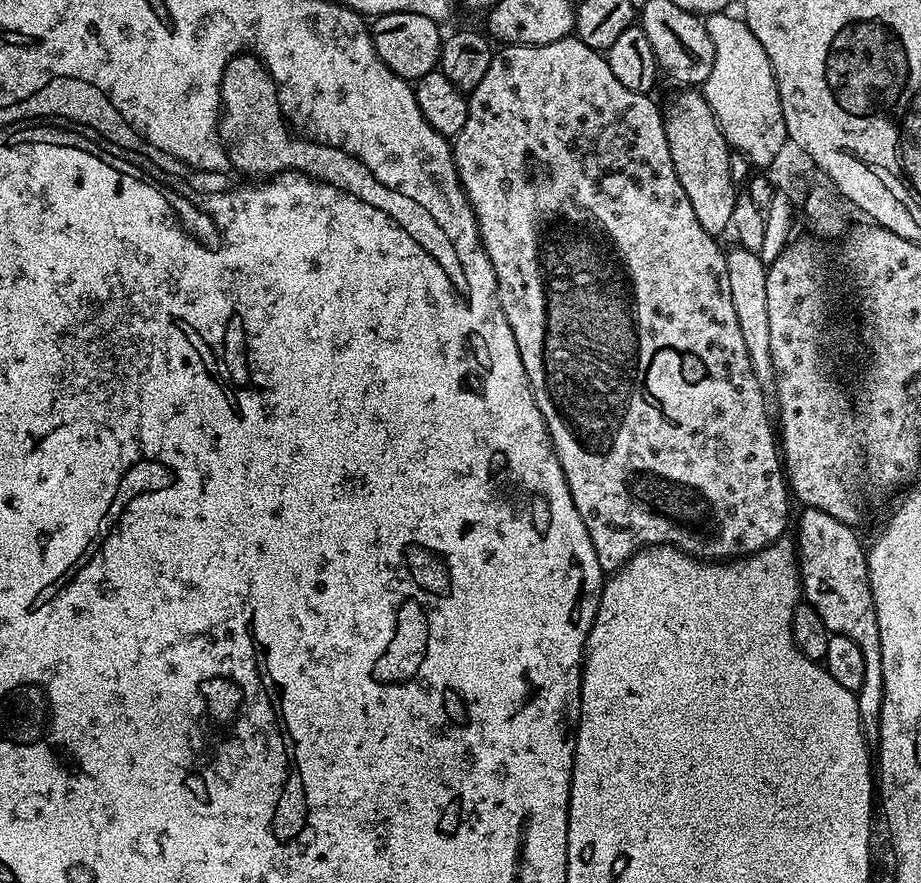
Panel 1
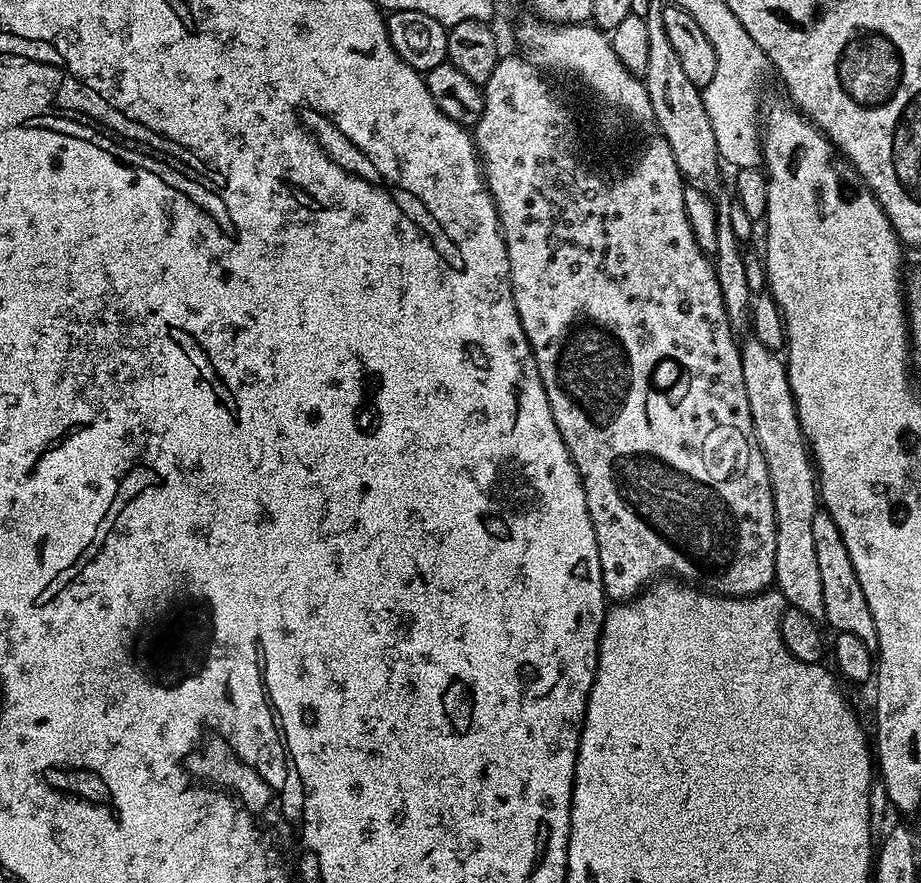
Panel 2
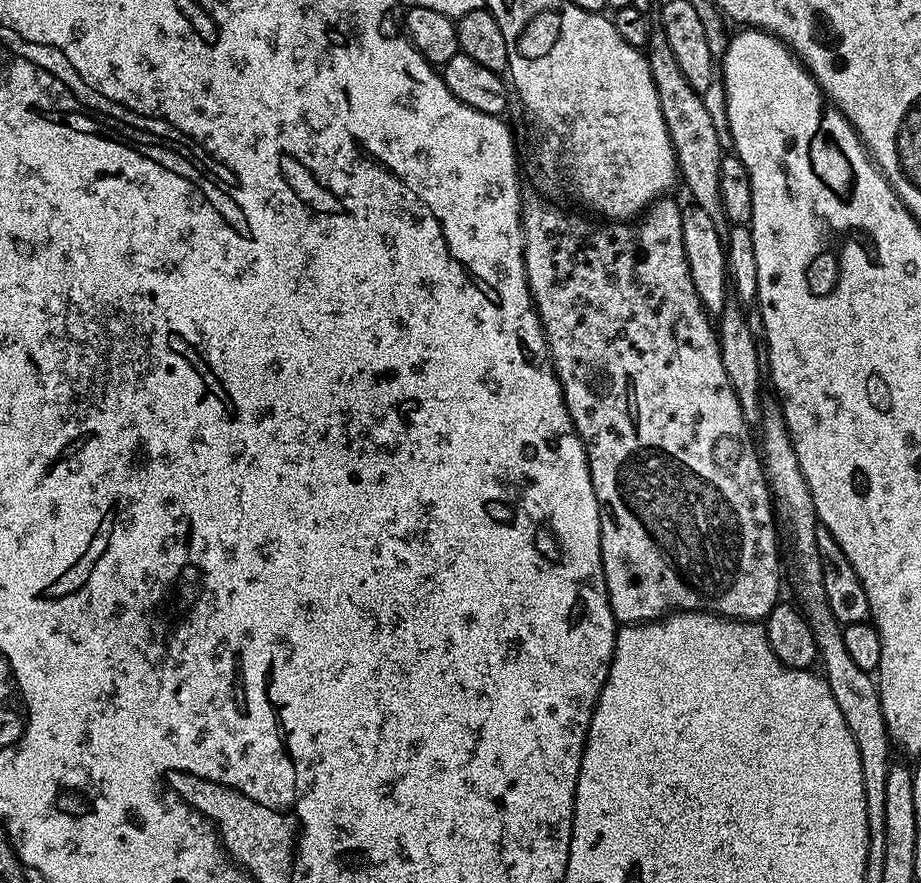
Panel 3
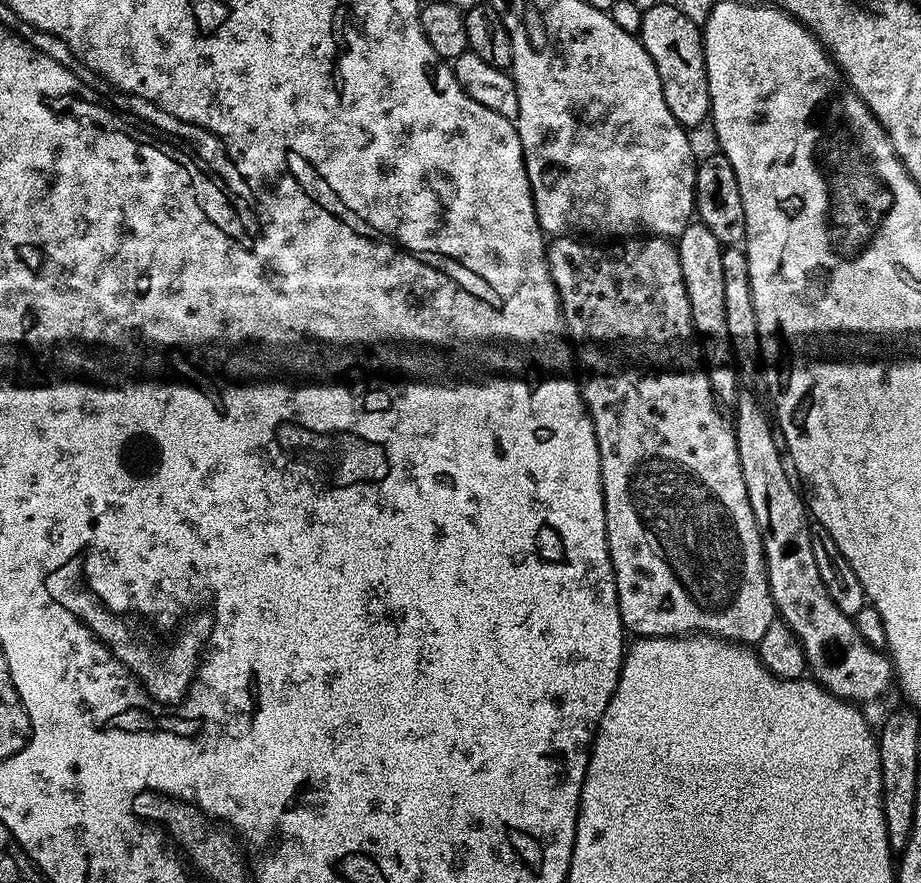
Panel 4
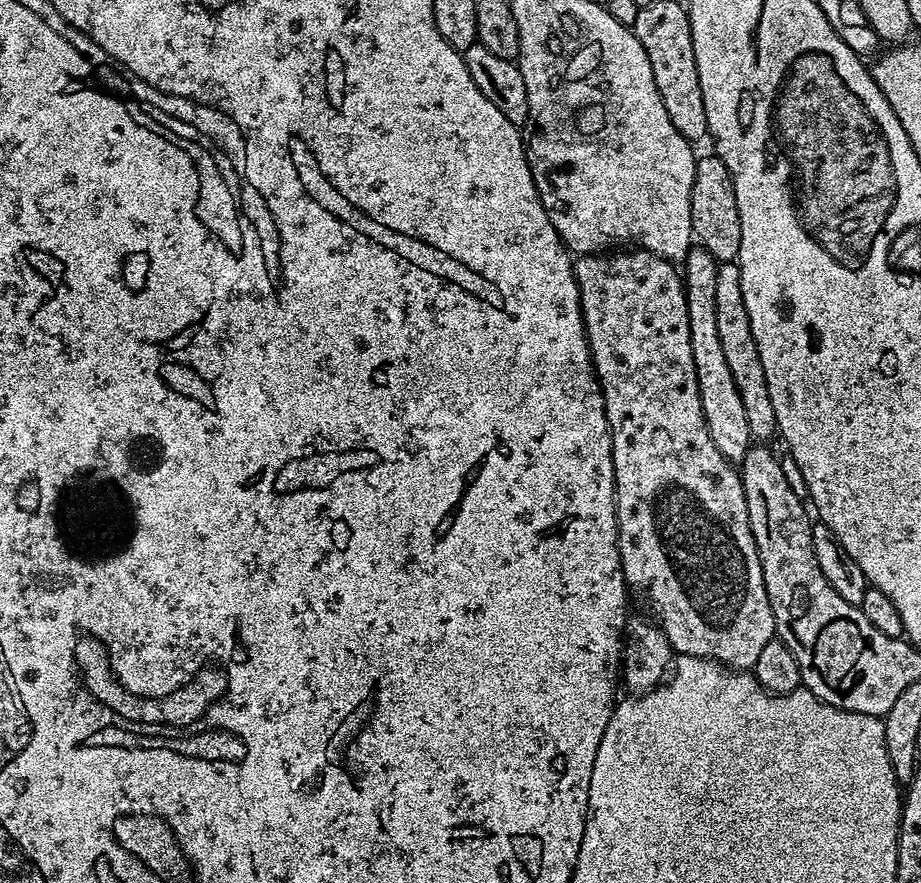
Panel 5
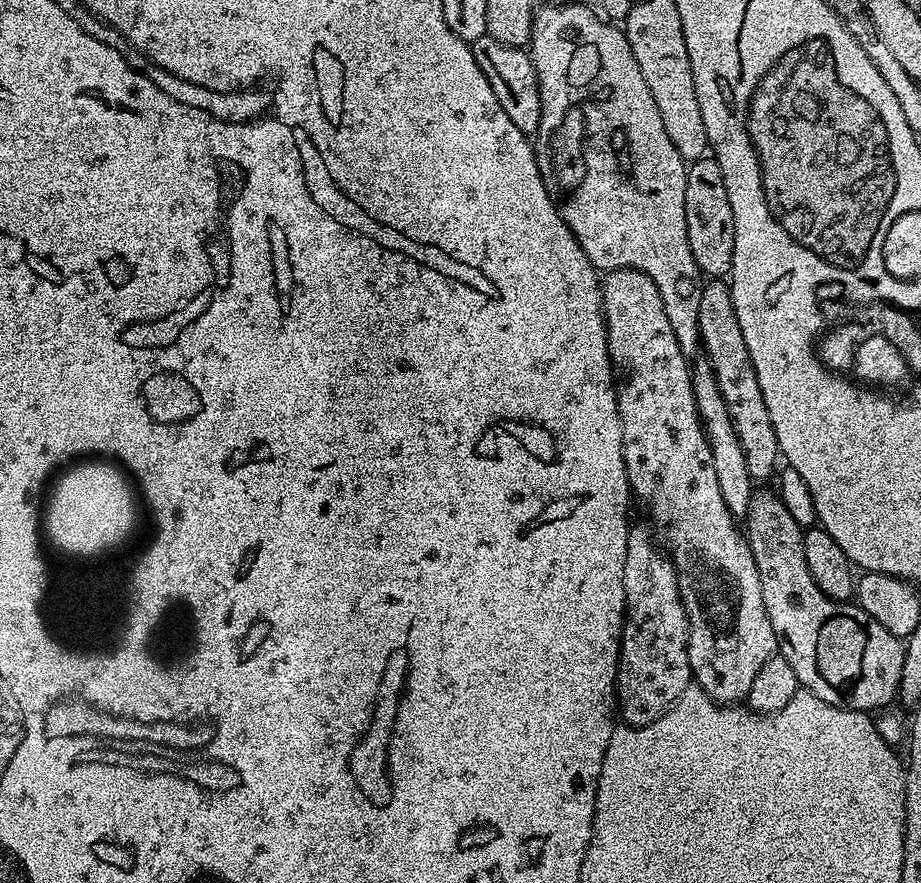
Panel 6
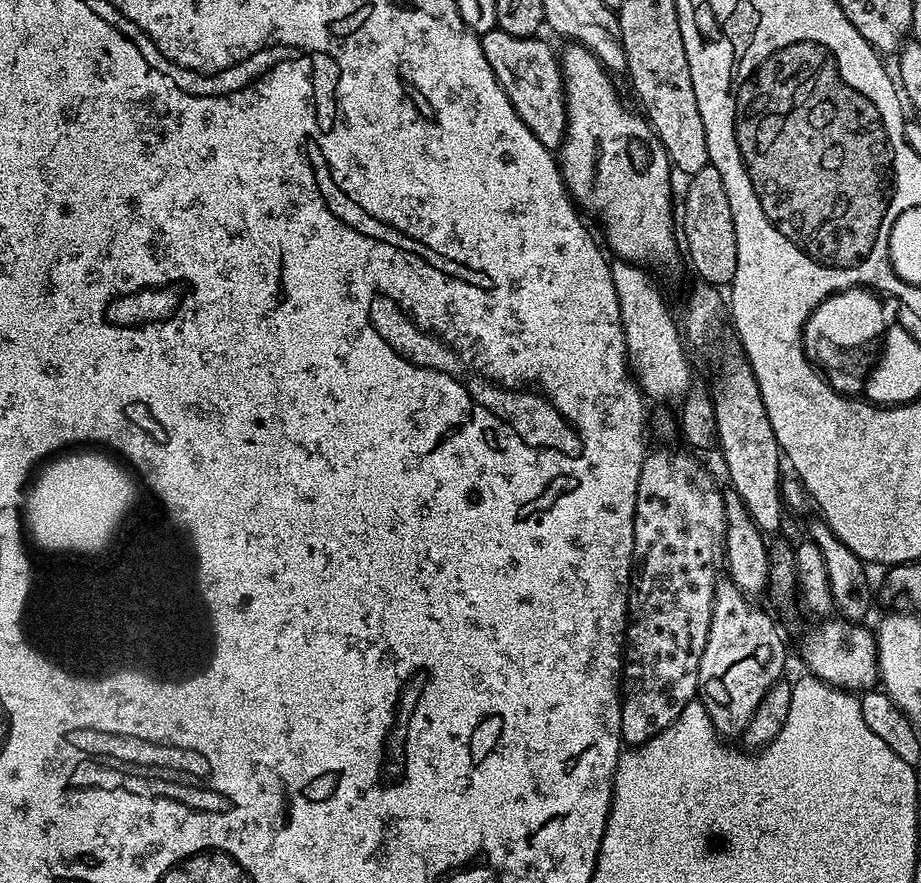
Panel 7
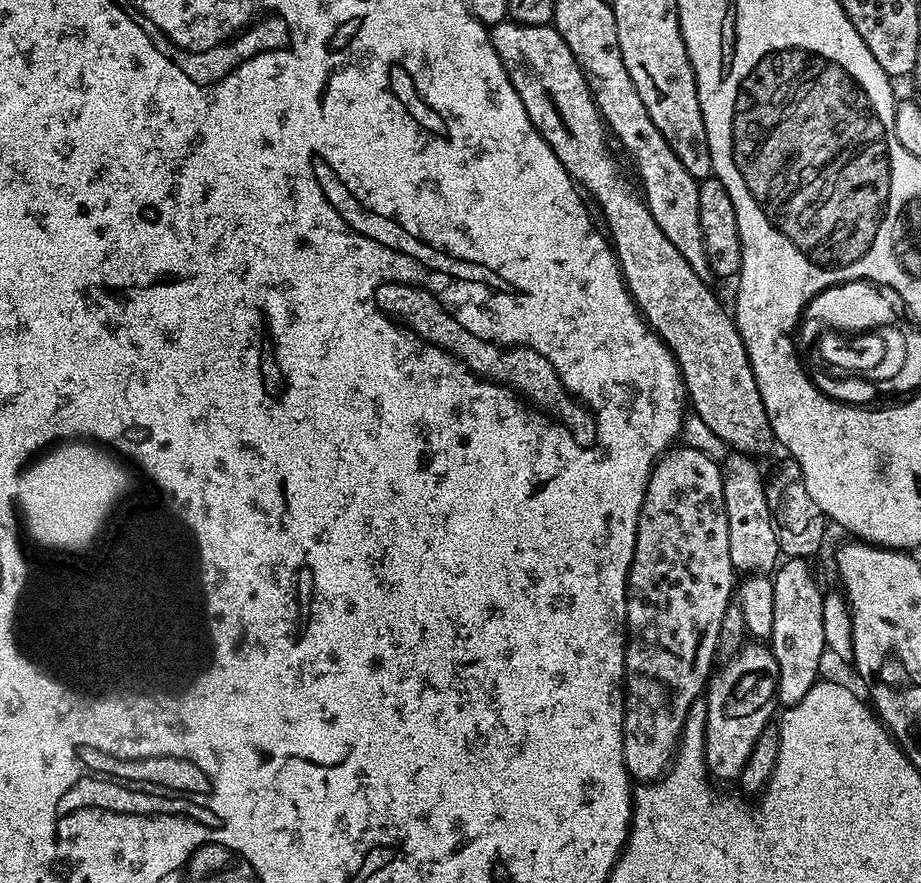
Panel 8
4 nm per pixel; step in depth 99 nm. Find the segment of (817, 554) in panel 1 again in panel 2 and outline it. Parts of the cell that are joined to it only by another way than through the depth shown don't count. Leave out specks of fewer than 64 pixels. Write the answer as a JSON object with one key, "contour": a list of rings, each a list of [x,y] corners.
{"contour":[[[818,510],[814,514],[814,551],[818,554],[818,571],[822,574],[822,598],[824,599],[824,620],[837,633],[845,632],[860,638],[868,648],[876,648],[876,631],[874,618],[870,614],[870,606],[866,606],[866,594],[862,594],[862,585],[858,582],[858,574],[854,574],[854,562],[850,562],[850,554],[846,554],[846,542],[842,542],[842,534],[838,526],[834,526],[834,518],[829,512]]]}

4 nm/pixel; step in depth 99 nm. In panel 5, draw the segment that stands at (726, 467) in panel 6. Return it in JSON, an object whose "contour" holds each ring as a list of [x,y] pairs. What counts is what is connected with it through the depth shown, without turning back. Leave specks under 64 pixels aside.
{"contour":[[[694,246],[689,250],[687,258],[682,261],[682,279],[684,281],[684,293],[686,294],[686,310],[690,318],[690,354],[694,354],[694,374],[698,378],[698,398],[702,398],[702,414],[706,418],[706,430],[710,430],[710,438],[714,438],[714,446],[718,446],[718,454],[722,454],[722,458],[726,458],[734,466],[739,466],[746,458],[749,448],[753,447],[754,441],[750,434],[750,426],[746,422],[746,410],[742,407],[742,398],[738,395],[738,388],[734,386],[734,378],[730,375],[730,366],[727,365],[726,357],[722,354],[722,341],[718,338],[716,309],[714,307],[714,285],[718,282],[716,279],[718,267],[719,263],[705,248]]]}

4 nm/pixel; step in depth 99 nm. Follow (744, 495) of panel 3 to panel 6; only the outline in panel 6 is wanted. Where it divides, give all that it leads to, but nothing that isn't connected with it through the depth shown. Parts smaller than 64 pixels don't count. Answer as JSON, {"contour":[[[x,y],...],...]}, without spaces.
{"contour":[[[619,268],[607,273],[603,277],[600,286],[600,296],[604,300],[604,325],[608,328],[608,353],[613,365],[624,375],[618,384],[616,401],[620,411],[620,421],[622,422],[622,442],[624,443],[624,461],[626,462],[626,474],[628,475],[628,486],[633,497],[636,496],[648,507],[648,512],[652,515],[654,523],[660,527],[660,532],[664,535],[663,543],[668,543],[667,551],[670,559],[676,566],[676,577],[680,579],[680,597],[684,603],[684,609],[688,615],[688,657],[692,667],[692,675],[695,683],[704,691],[709,698],[718,704],[736,706],[747,697],[750,686],[754,683],[754,678],[758,670],[762,670],[762,665],[777,651],[778,645],[776,635],[770,626],[770,618],[766,614],[766,606],[762,602],[762,582],[758,578],[758,566],[752,557],[752,551],[748,545],[745,533],[738,525],[737,517],[730,514],[726,506],[725,499],[722,498],[722,490],[718,486],[718,474],[714,474],[714,458],[708,445],[708,437],[705,435],[704,426],[696,403],[694,402],[694,390],[692,389],[692,373],[690,371],[690,360],[683,356],[681,347],[678,346],[678,339],[674,336],[674,329],[670,326],[670,321],[663,308],[662,296],[658,286],[645,272],[639,272],[633,268]]]}

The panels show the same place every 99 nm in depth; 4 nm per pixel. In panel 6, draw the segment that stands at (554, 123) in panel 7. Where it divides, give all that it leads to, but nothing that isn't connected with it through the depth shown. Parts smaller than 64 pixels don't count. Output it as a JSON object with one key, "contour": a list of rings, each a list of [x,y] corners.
{"contour":[[[483,36],[471,44],[474,62],[478,62],[478,70],[486,74],[486,82],[490,82],[490,90],[494,90],[494,98],[498,98],[498,106],[506,110],[510,122],[518,126],[526,134],[535,134],[540,125],[540,83],[532,65],[532,57],[523,48],[502,46],[502,42],[494,42],[494,38]]]}

